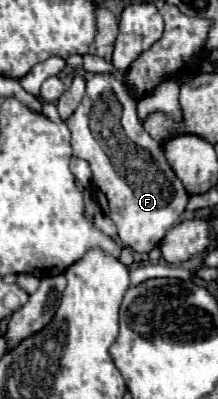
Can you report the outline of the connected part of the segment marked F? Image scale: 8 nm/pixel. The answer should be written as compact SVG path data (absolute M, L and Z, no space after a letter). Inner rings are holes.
M109 73L93 75L87 81L85 97L81 99L79 107L65 123L73 135L71 137L73 155L79 159L85 159L89 163L89 167L93 171L93 189L95 189L97 203L101 203L101 209L105 211L105 215L109 215L113 219L113 223L117 225L119 239L121 239L123 247L129 247L135 253L149 253L153 247L159 245L159 241L163 239L167 229L171 229L177 223L179 215L185 211L189 195L187 195L183 183L175 177L171 165L167 163L167 159L163 155L163 147L155 139L151 139L151 135L143 129L143 123L137 115L137 101L131 97L127 85L117 81ZM97 109L105 109L105 113L109 113L109 117L95 119L93 115Z

